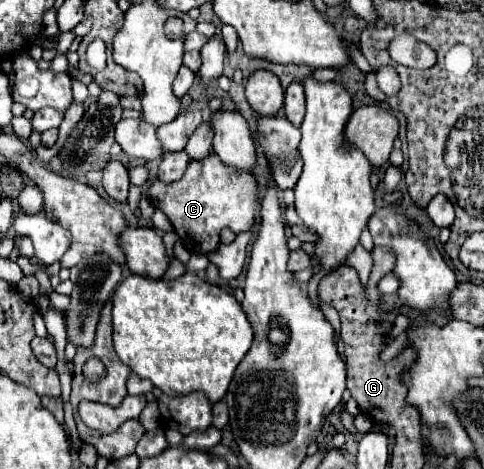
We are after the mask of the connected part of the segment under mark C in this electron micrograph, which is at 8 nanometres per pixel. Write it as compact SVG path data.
M210 154L204 160L190 160L188 170L180 178L180 182L148 182L148 198L170 218L174 232L184 242L184 246L204 256L216 252L220 244L220 232L224 228L238 232L252 230L260 212L258 184L254 176L242 172L228 172L228 168L220 162L216 154Z

